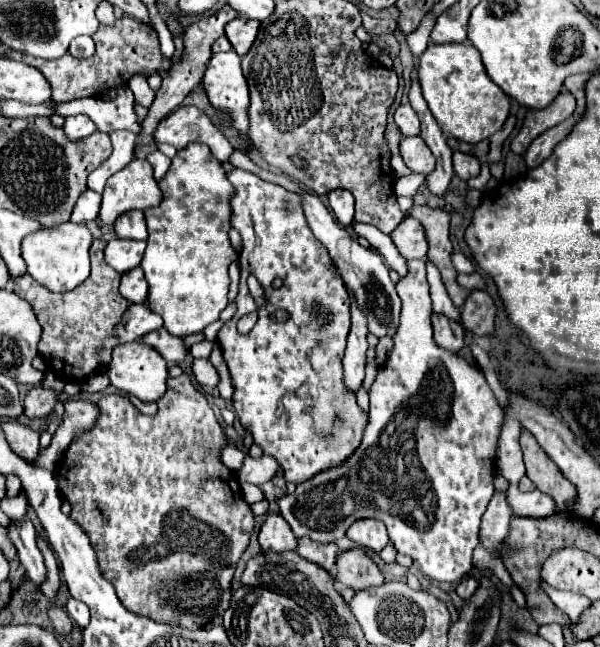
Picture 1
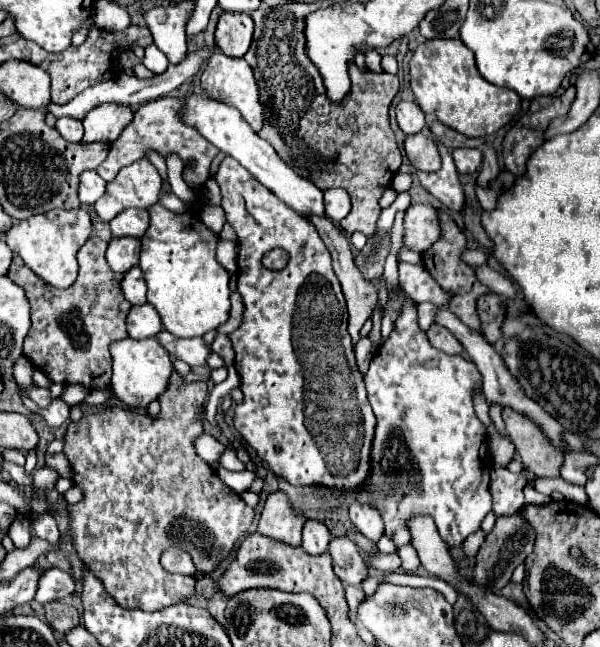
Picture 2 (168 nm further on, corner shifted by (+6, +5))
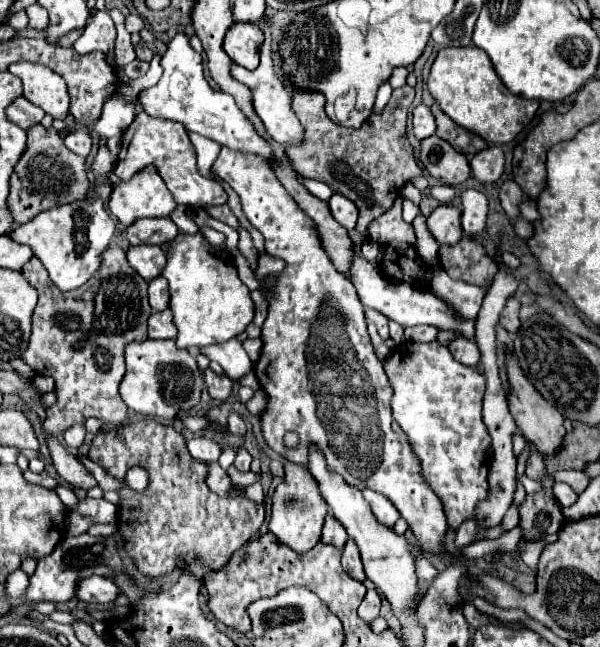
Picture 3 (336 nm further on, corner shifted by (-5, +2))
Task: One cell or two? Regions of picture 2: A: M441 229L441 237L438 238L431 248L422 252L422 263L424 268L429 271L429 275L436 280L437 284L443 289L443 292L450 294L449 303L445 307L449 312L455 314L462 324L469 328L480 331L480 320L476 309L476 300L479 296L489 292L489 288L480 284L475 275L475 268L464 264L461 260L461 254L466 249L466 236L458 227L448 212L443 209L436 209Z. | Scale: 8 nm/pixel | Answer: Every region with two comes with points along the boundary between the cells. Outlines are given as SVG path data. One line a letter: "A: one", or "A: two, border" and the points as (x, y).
A: one

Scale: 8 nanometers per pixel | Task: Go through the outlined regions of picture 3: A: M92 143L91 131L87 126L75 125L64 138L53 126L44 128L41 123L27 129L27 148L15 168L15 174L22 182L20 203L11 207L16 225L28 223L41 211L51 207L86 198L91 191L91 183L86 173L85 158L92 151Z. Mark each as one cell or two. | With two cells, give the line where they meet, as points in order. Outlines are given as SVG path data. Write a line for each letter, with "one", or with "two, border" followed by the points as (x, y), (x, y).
A: two, border (63, 138), (63, 143), (68, 148), (84, 158)

